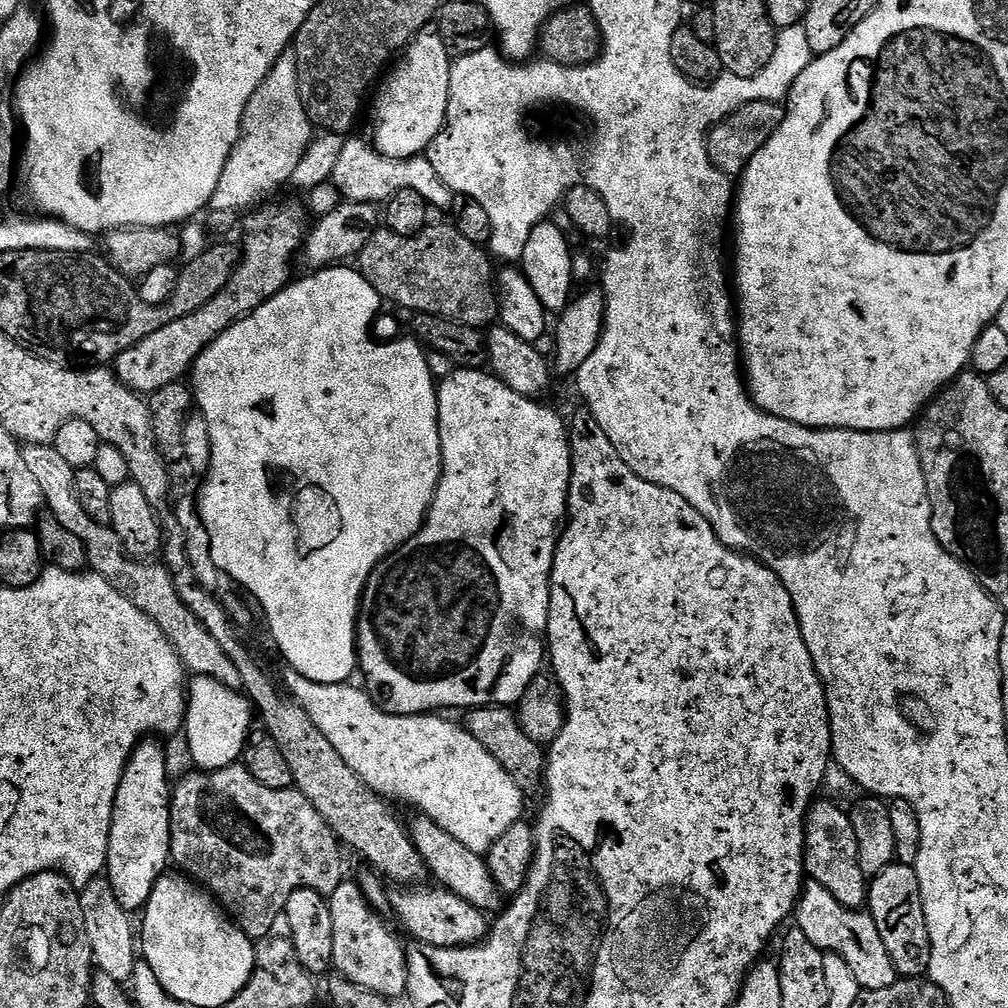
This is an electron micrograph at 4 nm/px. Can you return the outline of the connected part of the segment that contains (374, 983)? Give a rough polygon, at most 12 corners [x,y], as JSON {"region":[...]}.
{"region":[[355,879],[328,897],[332,968],[374,994],[408,991],[408,949]]}

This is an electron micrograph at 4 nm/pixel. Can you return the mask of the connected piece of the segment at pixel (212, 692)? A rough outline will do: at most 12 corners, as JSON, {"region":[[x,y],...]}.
{"region":[[217,681],[186,688],[188,752],[197,769],[237,763],[248,742]]}

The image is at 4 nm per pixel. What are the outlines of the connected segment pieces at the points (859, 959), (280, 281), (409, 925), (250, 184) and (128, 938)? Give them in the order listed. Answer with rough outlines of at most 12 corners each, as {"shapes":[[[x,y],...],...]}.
{"shapes":[[[809,879],[794,924],[846,958],[863,991],[894,986],[871,912]],[[296,200],[243,221],[242,259],[202,310],[116,357],[141,394],[181,383],[231,324],[288,287]],[[443,886],[390,896],[413,941],[471,948],[489,913]],[[280,55],[244,112],[211,211],[259,205],[314,139],[298,58]],[[107,875],[79,889],[95,967],[127,985],[133,917]]]}

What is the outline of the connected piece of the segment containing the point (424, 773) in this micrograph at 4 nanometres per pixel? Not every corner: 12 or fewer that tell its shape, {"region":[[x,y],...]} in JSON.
{"region":[[355,683],[287,695],[342,760],[487,854],[525,793],[463,723]]}

